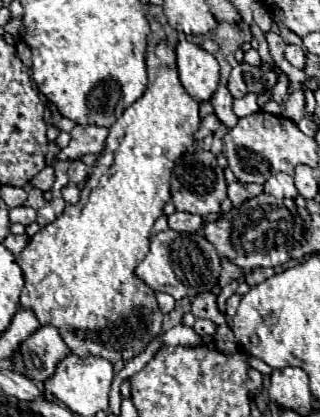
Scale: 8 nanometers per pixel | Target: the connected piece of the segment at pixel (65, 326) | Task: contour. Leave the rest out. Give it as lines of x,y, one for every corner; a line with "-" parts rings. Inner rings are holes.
159,41
153,51
147,51
145,63
149,73
147,91
109,127
105,149
91,165
79,201
75,205
67,203
65,211
53,223
41,227
17,257
19,267
25,273
19,305
33,311
41,325
53,325
73,355
103,357
109,363
127,363
141,355
149,343
161,335
163,313
157,305
155,291
135,275
135,267
149,253
153,223
163,215
165,203
171,201
171,169
195,143
193,135
201,123
199,103
179,81
175,51
167,47
165,41

